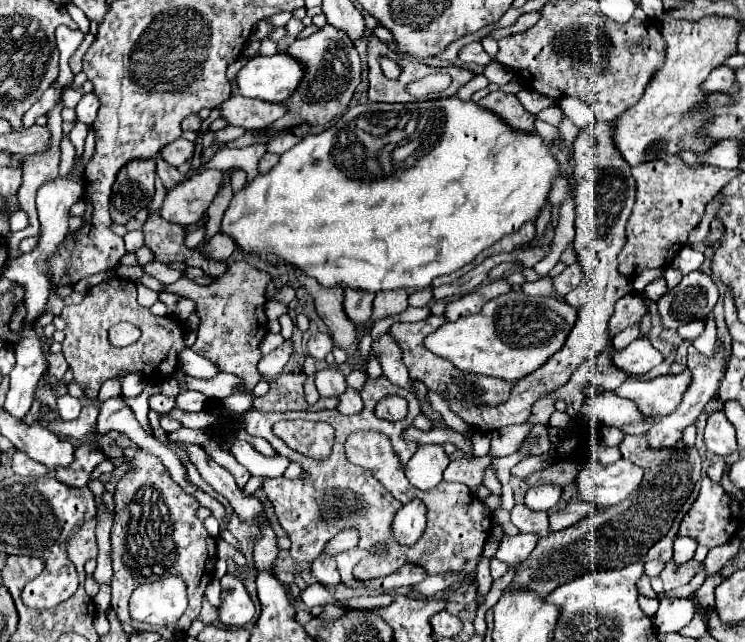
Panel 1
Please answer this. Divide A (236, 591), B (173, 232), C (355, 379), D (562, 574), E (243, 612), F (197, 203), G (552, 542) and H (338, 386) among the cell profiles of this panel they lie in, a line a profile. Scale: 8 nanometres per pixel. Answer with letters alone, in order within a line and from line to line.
A E
B
C
D G
F
H

